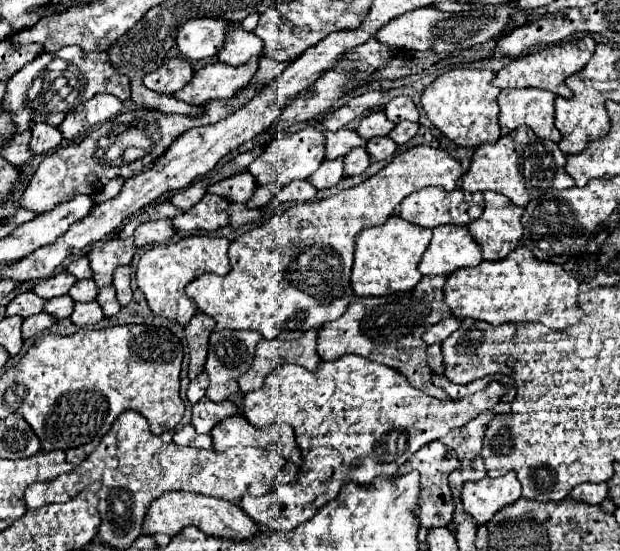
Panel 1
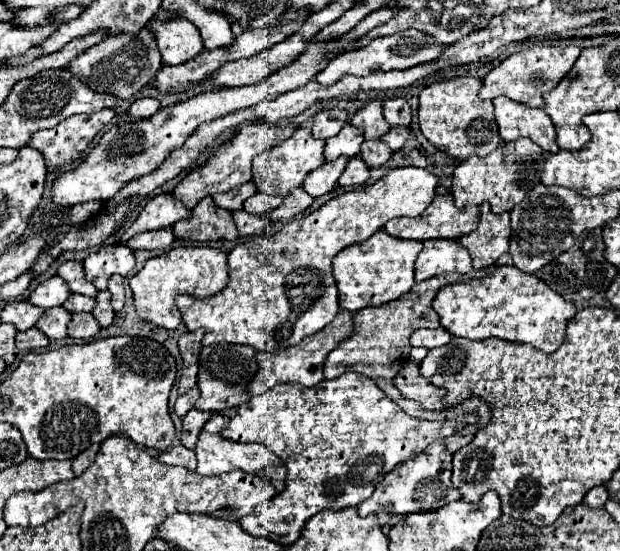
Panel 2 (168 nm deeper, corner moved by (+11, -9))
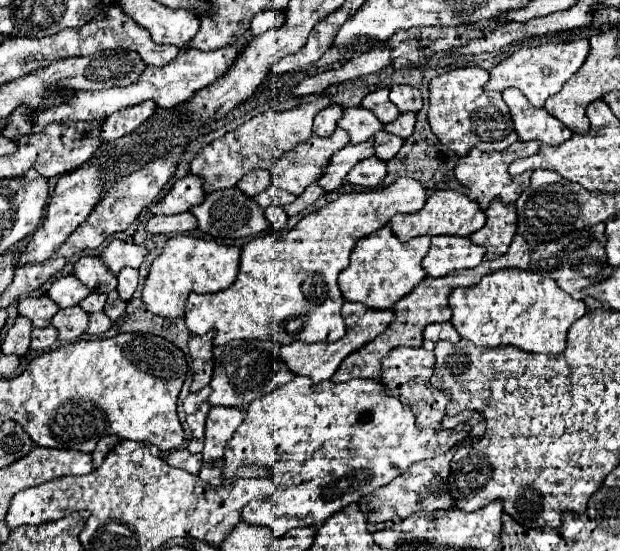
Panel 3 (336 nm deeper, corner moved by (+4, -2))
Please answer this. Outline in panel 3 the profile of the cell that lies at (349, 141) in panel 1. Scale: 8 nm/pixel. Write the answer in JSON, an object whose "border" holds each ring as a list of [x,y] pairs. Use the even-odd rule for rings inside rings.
{"border":[[[351,107],[351,109],[345,109],[339,121],[339,127],[349,133],[351,143],[363,143],[371,139],[383,125],[371,111],[361,107]]]}

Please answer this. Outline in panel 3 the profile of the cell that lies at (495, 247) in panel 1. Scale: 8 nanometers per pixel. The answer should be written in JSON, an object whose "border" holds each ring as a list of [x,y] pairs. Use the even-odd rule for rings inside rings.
{"border":[[[495,199],[487,207],[485,215],[487,215],[487,223],[479,231],[475,231],[469,239],[475,245],[487,247],[487,253],[483,259],[497,259],[509,249],[509,245],[513,241],[513,235],[517,229],[515,205],[511,205],[511,203],[505,205],[499,199]]]}

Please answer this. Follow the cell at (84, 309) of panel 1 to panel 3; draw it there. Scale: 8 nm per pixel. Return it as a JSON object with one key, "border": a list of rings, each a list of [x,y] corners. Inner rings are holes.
{"border":[[[103,311],[89,315],[89,327],[87,327],[87,333],[89,333],[89,335],[105,333],[109,327],[111,327],[111,319],[109,319]]]}

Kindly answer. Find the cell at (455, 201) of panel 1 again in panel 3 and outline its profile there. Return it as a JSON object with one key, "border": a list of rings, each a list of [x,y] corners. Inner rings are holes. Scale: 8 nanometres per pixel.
{"border":[[[433,191],[423,209],[415,211],[411,215],[395,215],[391,219],[391,229],[401,241],[409,241],[409,239],[419,237],[419,235],[469,237],[473,231],[477,231],[477,229],[481,229],[485,225],[485,219],[487,219],[485,213],[467,195],[463,195],[459,191]]]}

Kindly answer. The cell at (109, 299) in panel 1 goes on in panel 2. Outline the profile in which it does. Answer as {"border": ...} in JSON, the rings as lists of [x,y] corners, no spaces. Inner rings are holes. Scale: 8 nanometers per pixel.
{"border":[[[108,290],[98,292],[98,296],[96,296],[96,308],[92,310],[92,314],[94,314],[94,318],[100,322],[102,328],[108,328],[108,326],[112,324],[112,320],[114,320],[114,310],[112,310],[112,306],[110,306],[110,294],[108,294]]]}

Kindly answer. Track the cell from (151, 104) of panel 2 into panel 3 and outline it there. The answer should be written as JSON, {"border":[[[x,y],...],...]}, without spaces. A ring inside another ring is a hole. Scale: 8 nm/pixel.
{"border":[[[143,101],[143,103],[137,103],[135,107],[125,107],[123,111],[115,111],[115,115],[109,115],[105,119],[101,127],[101,139],[111,141],[127,133],[133,133],[155,113],[155,109],[157,109],[155,103]]]}

